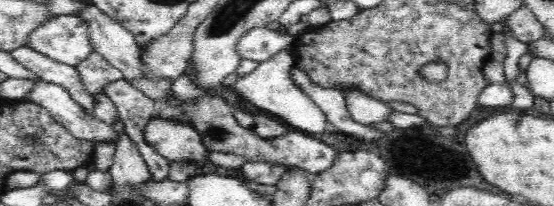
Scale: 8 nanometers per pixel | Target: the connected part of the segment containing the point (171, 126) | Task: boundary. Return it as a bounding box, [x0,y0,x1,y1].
[144,117,243,176]

